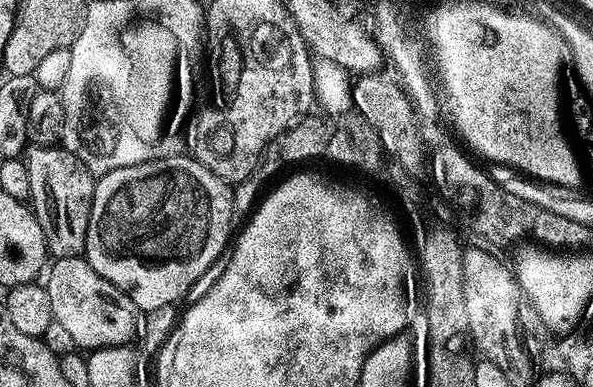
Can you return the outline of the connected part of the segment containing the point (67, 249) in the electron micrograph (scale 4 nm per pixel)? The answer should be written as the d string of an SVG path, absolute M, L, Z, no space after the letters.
M62 145L28 146L25 162L29 169L30 206L45 233L47 250L55 259L80 257L85 252L89 213L93 205L96 176Z

